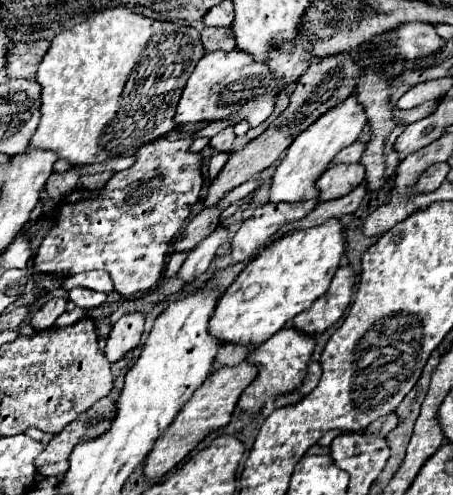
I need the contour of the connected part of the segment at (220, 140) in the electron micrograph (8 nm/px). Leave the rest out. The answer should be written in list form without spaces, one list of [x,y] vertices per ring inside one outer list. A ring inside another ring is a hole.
[[[225,127],[225,129],[223,129],[223,131],[219,131],[215,137],[211,137],[209,145],[211,145],[215,151],[231,151],[233,141],[235,141],[233,127]]]

